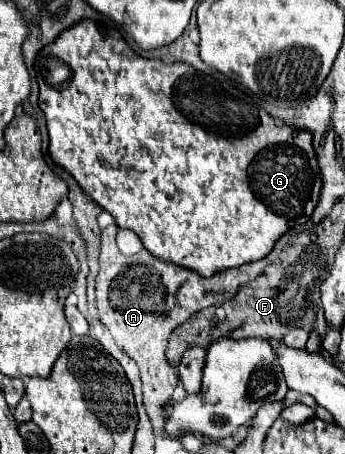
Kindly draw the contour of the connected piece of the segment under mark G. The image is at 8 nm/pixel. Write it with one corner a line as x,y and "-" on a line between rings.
95,20
77,22
75,26
71,26
71,30
63,30
63,34
55,38
55,42
39,50
35,58
35,74
39,84
39,108
43,110
47,120
49,154
53,162
61,166
65,172
69,172
77,180
81,190
115,218
119,228
133,230
141,238
143,246
155,258
169,260
183,268
191,268
197,274
209,278
219,270
235,268
267,256
281,234
285,234
293,226
305,224
313,214
313,208
319,200
321,174
311,146
311,134
299,132
297,128
287,124
277,126
273,118
259,106
259,100
243,84
233,82
221,74
209,76
197,72
193,66
181,62
163,64
161,60
141,58
129,48
129,44
125,42
119,30
109,28

